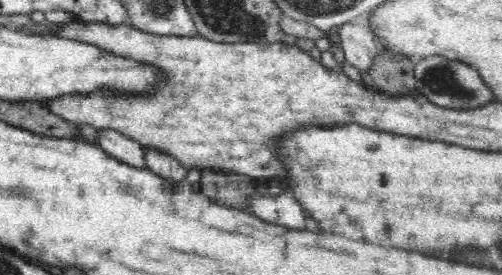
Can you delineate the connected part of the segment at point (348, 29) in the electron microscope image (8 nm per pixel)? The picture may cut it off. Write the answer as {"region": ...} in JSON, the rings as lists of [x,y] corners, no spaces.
{"region":[[[346,23],[339,26],[338,31],[345,62],[361,73],[371,69],[374,57],[380,52],[380,45],[370,27]]]}

